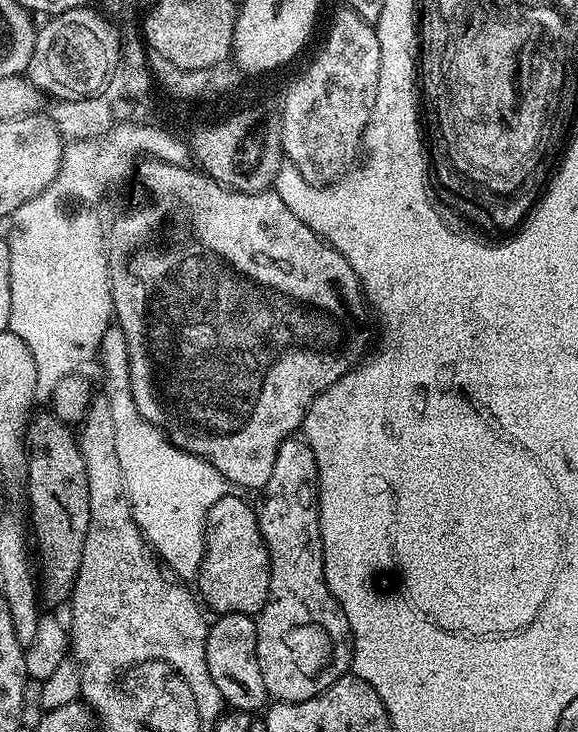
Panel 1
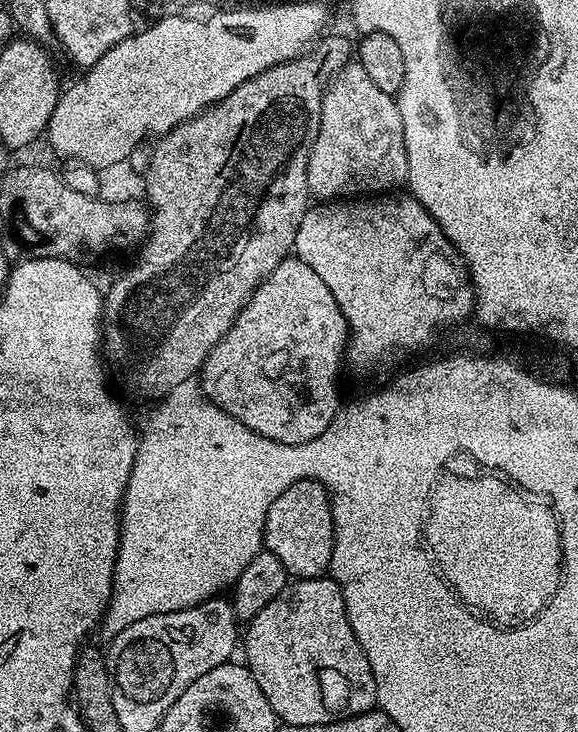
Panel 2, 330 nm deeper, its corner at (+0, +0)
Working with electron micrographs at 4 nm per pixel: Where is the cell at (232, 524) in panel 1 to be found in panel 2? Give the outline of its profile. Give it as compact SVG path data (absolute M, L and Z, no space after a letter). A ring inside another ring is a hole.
M299 480L290 490L282 490L264 516L264 548L286 566L289 577L323 577L332 557L332 500L328 489L317 480Z

